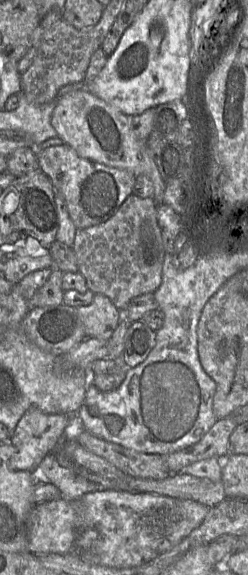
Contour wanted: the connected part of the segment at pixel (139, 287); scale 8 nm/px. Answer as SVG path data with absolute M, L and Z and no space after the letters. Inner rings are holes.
M129 195L106 222L77 229L72 248L88 289L107 296L119 310L124 310L134 297L155 293L161 285L166 252L153 198Z

